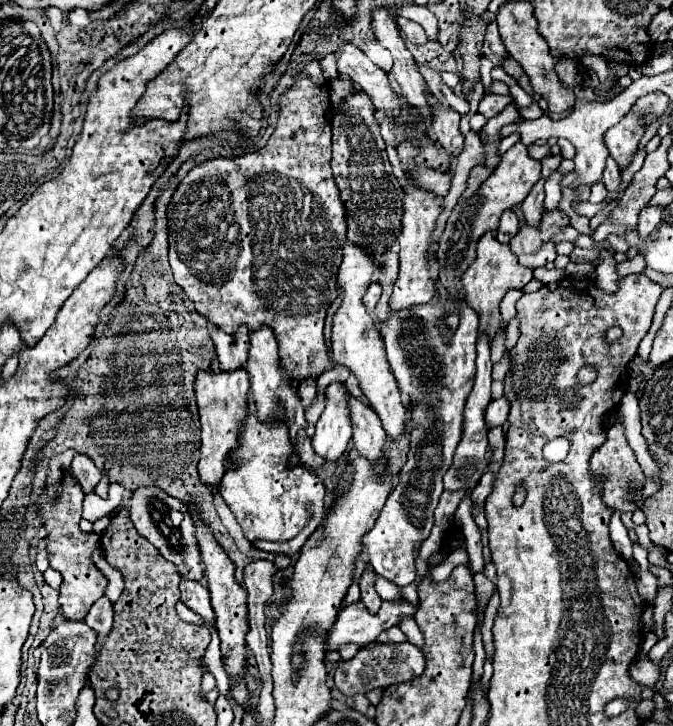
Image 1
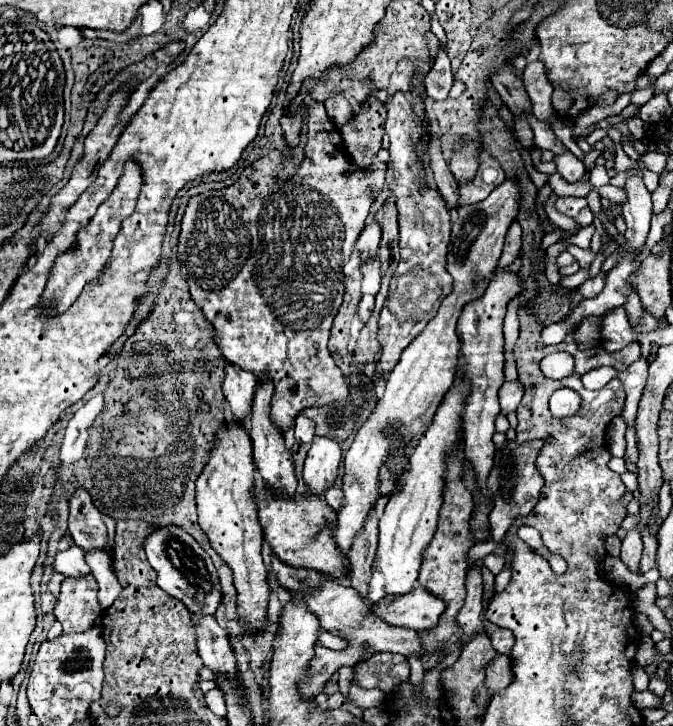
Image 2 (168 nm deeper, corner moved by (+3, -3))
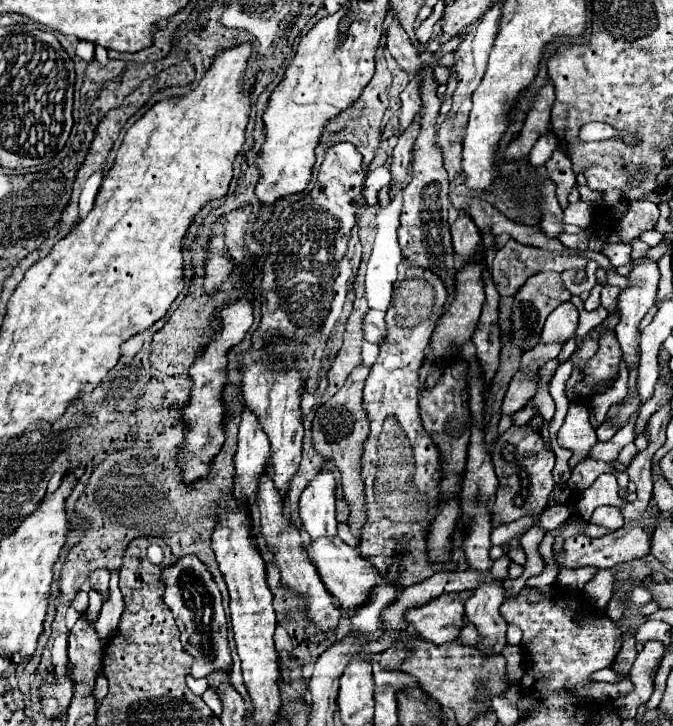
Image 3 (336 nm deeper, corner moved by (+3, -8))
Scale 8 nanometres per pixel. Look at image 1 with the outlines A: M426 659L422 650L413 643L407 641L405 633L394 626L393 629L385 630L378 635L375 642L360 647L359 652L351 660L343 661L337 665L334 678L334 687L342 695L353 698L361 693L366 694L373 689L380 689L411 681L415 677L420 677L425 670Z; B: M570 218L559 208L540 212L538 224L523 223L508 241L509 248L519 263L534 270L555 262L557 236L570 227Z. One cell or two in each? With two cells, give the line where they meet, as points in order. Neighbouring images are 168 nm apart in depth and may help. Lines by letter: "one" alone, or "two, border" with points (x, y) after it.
A: two, border (406, 641), (398, 643), (375, 642)
B: one

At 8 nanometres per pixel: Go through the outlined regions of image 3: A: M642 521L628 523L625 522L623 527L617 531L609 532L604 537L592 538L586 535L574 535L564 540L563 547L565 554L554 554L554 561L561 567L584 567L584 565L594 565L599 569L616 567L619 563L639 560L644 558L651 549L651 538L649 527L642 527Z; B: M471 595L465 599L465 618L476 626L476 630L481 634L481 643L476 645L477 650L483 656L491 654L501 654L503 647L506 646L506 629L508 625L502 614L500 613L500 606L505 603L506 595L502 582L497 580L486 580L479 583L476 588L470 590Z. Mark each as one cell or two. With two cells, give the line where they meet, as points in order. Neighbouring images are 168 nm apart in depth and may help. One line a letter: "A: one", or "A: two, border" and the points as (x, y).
A: one
B: one

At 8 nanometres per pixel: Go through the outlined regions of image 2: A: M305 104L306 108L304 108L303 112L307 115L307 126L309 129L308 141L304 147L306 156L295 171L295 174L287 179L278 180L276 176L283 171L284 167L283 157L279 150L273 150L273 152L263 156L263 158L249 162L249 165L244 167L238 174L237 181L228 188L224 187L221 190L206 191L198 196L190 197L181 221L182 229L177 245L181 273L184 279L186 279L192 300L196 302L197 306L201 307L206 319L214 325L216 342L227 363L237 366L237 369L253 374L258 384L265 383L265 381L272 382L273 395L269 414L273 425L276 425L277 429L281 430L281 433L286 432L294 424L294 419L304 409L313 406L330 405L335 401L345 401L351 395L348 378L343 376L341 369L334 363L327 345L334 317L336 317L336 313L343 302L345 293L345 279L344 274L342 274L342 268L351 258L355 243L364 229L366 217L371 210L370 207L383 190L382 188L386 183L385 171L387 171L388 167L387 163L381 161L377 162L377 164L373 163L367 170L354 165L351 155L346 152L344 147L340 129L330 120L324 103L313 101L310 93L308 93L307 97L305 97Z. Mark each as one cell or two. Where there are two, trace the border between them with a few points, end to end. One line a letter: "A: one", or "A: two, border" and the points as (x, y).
A: one

